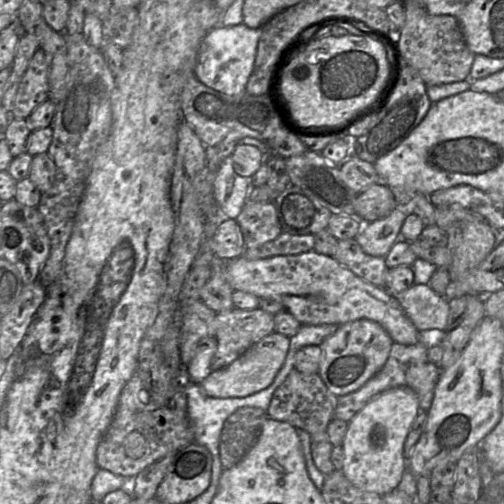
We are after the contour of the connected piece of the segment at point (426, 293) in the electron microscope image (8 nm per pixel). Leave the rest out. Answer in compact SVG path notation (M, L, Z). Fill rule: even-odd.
M428 283L413 284L394 296L420 332L432 329L446 331L450 300L438 295Z

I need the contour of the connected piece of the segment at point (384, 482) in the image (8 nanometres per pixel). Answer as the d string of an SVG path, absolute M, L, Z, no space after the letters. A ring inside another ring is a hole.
M407 386L381 393L349 422L342 442L344 462L341 472L356 487L383 496L396 489L407 468L404 443L420 411L417 394Z

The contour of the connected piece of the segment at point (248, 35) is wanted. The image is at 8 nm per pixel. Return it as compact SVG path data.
M244 23L233 26L217 26L202 39L194 75L204 85L230 96L244 96L246 84L252 72L261 28L249 28Z

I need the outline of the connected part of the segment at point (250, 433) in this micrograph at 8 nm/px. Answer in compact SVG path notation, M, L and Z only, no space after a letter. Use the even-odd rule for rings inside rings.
M241 407L224 422L219 444L223 469L236 465L257 441L267 411L256 407Z

